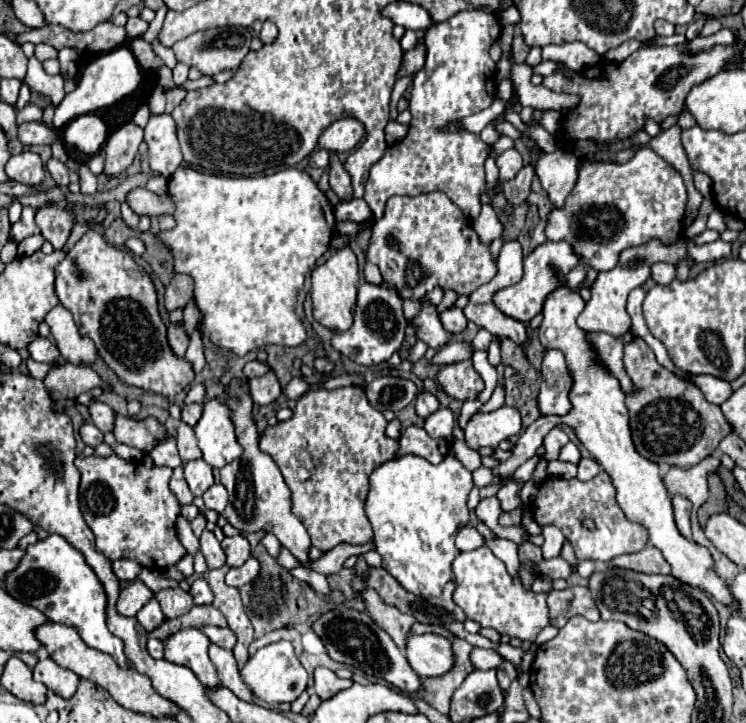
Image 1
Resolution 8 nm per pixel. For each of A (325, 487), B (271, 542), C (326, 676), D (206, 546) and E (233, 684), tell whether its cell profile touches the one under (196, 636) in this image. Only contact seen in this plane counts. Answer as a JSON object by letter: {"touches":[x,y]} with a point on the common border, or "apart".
{"A":"apart","B":"apart","C":"apart","D":"apart","E":{"touches":[213,663]}}

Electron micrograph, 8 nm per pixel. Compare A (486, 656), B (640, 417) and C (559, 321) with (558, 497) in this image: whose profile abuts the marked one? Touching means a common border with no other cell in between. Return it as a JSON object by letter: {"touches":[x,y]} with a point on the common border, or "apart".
{"A":"apart","B":"apart","C":{"touches":[620,506]}}

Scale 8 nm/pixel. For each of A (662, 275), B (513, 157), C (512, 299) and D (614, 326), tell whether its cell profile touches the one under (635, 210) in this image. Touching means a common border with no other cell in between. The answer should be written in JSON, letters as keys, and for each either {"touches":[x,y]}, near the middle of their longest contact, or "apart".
{"A":"apart","B":"apart","C":{"touches":[570,245]},"D":{"touches":[639,245]}}

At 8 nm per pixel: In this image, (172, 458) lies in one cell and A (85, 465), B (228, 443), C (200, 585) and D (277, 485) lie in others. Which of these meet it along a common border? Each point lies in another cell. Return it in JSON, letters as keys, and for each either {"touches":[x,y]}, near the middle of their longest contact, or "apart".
{"A":{"touches":[164,465]},"B":"apart","C":"apart","D":"apart"}

